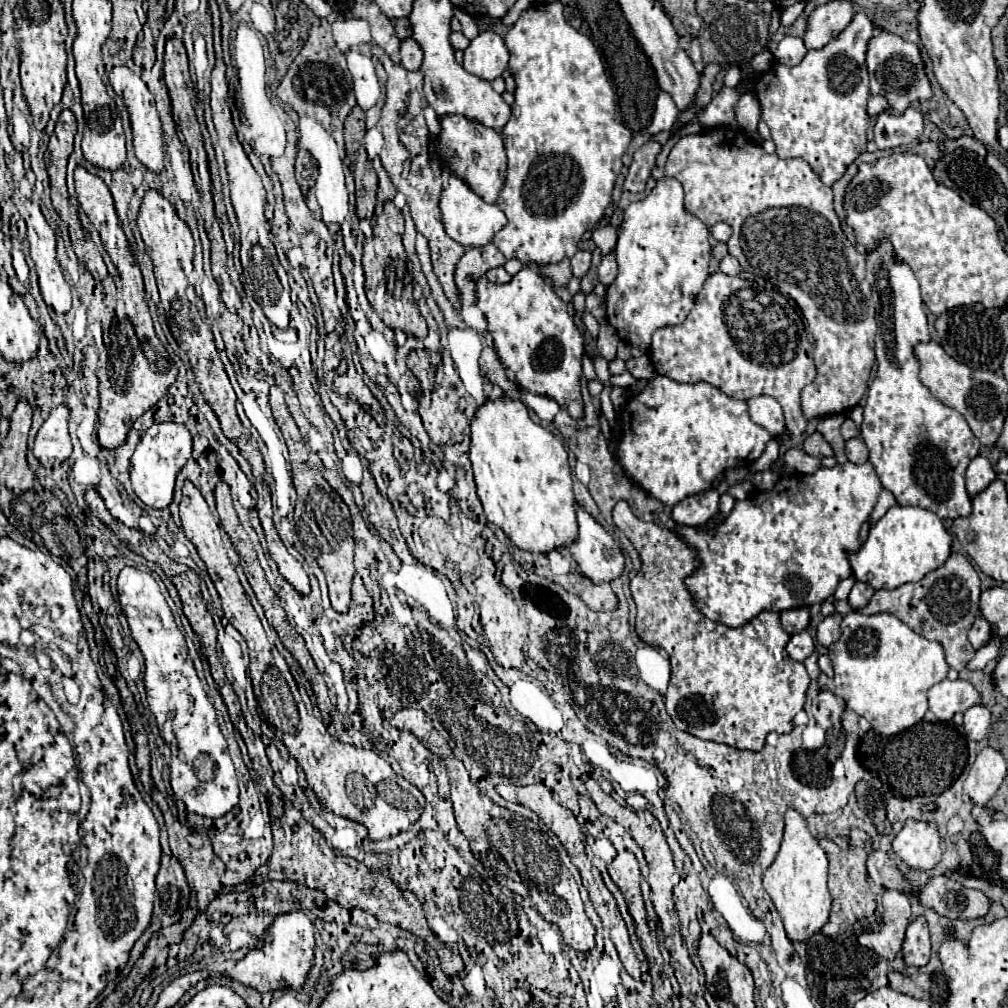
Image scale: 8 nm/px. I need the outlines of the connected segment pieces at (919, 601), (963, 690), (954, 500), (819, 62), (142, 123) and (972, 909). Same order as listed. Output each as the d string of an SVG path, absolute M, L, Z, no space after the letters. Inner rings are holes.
M953 553L943 567L931 571L927 577L923 577L917 583L905 583L897 589L875 591L871 601L859 611L863 615L891 613L899 617L915 633L931 641L939 641L945 649L949 667L961 671L965 669L969 659L975 655L975 649L971 647L967 633L979 613L979 593L981 593L981 583L979 583L977 571L963 555Z
M943 679L941 683L935 683L927 693L929 709L938 721L951 721L951 717L961 711L965 713L969 707L979 705L979 693L977 689L963 679L949 681Z
M883 243L877 251L873 253L867 253L867 281L873 285L873 301L877 305L877 337L875 337L875 357L877 357L877 375L867 391L867 403L865 403L865 419L861 423L861 439L865 441L867 449L869 449L869 461L875 465L875 471L879 475L879 481L881 485L891 491L897 499L899 505L917 505L917 507L923 507L927 511L933 511L939 519L957 519L957 517L965 517L971 513L971 497L965 489L965 469L969 465L969 461L973 457L979 455L979 439L971 433L965 417L951 409L951 407L945 407L941 405L933 395L931 391L921 383L919 379L919 359L915 359L915 343L929 343L931 341L931 333L929 333L929 325L927 325L927 315L923 311L923 301L921 301L921 295L919 295L919 283L913 275L913 271L905 265L905 263L899 263L895 257L893 257L893 251L891 251L891 245L889 243Z
M857 13L857 15L853 17L853 21L845 27L845 31L843 31L835 41L831 41L829 45L825 45L825 47L819 49L819 51L807 51L805 59L803 59L799 65L795 65L795 67L787 67L787 65L783 65L783 63L773 63L771 69L769 69L767 73L763 73L763 75L751 85L751 91L757 95L759 105L761 105L761 119L763 119L763 121L769 125L769 129L771 129L771 137L773 137L775 147L777 147L775 153L777 153L781 159L793 159L793 157L799 157L799 159L807 161L809 167L815 171L815 175L819 175L819 179L821 179L823 183L827 183L827 185L833 185L833 183L845 173L847 165L853 163L853 161L865 151L865 145L867 145L867 129L869 129L869 125L871 125L871 117L867 115L869 75L867 75L865 55L867 55L867 43L869 43L869 39L871 39L871 35L873 35L873 25L871 25L871 21L867 19L865 13Z
M119 65L113 67L109 73L109 83L113 87L113 91L123 97L127 111L129 111L129 119L131 119L131 127L133 127L133 147L135 147L135 155L137 159L149 167L151 171L159 173L165 167L165 149L163 149L163 129L161 129L161 121L159 121L159 113L155 109L155 99L151 95L151 91L147 89L145 81L133 73L129 67Z
M945 875L931 877L917 891L917 899L923 907L929 907L949 919L979 919L987 915L991 905L985 893L967 889Z

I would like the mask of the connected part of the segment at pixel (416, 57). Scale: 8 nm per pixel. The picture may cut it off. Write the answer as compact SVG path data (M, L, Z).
M415 39L401 41L401 65L407 71L419 71L421 63L423 63L423 51L415 43Z

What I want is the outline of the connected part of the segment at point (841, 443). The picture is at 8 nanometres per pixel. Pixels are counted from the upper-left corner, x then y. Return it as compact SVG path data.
M831 415L831 417L819 419L819 425L817 425L817 431L833 447L837 463L845 463L847 461L847 455L845 455L845 439L841 437L841 431L839 431L841 425L843 425L843 421L845 421L845 415Z

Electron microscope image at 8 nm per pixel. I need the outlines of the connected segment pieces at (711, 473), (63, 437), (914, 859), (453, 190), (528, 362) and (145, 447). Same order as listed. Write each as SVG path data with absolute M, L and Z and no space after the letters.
M657 375L653 381L649 381L643 393L627 401L623 411L629 413L631 421L625 427L617 449L619 463L649 495L671 507L679 503L679 499L685 499L687 495L695 495L695 491L707 491L713 485L713 481L725 471L725 465L744 467L759 459L771 439L777 439L781 445L789 441L789 433L771 435L767 429L755 425L749 419L745 401L727 397L709 383L683 385L675 383L669 377Z
M59 405L51 411L47 421L37 431L33 455L39 459L43 467L61 465L71 455L73 445L67 431L67 419L69 419L67 405Z
M907 821L893 841L893 851L915 869L931 869L941 859L939 831L935 825Z
M451 173L449 177L449 185L441 191L441 197L439 197L439 211L441 211L441 219L443 219L443 225L445 225L445 231L451 239L455 239L457 243L461 243L463 247L481 247L481 245L487 245L493 235L497 231L501 231L507 223L507 217L505 213L493 205L493 203L487 203L483 201L475 191L471 191L471 187L459 179L455 173Z
M533 269L519 271L507 285L495 285L481 277L477 281L477 307L485 313L501 363L515 373L517 383L531 393L555 399L573 419L581 419L579 359L583 357L583 339L553 287Z
M175 421L153 423L141 437L131 457L131 483L135 495L149 507L155 509L167 507L173 501L175 477L191 457L191 449L193 449L193 437L185 425Z

